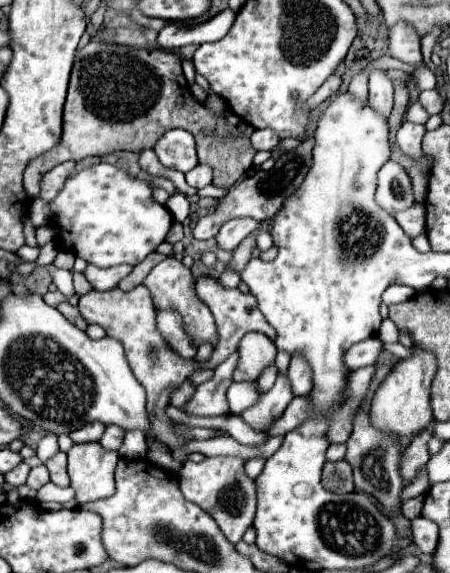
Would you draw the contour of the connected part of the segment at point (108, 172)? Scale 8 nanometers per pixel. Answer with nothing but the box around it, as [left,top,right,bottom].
[51,163,173,267]

